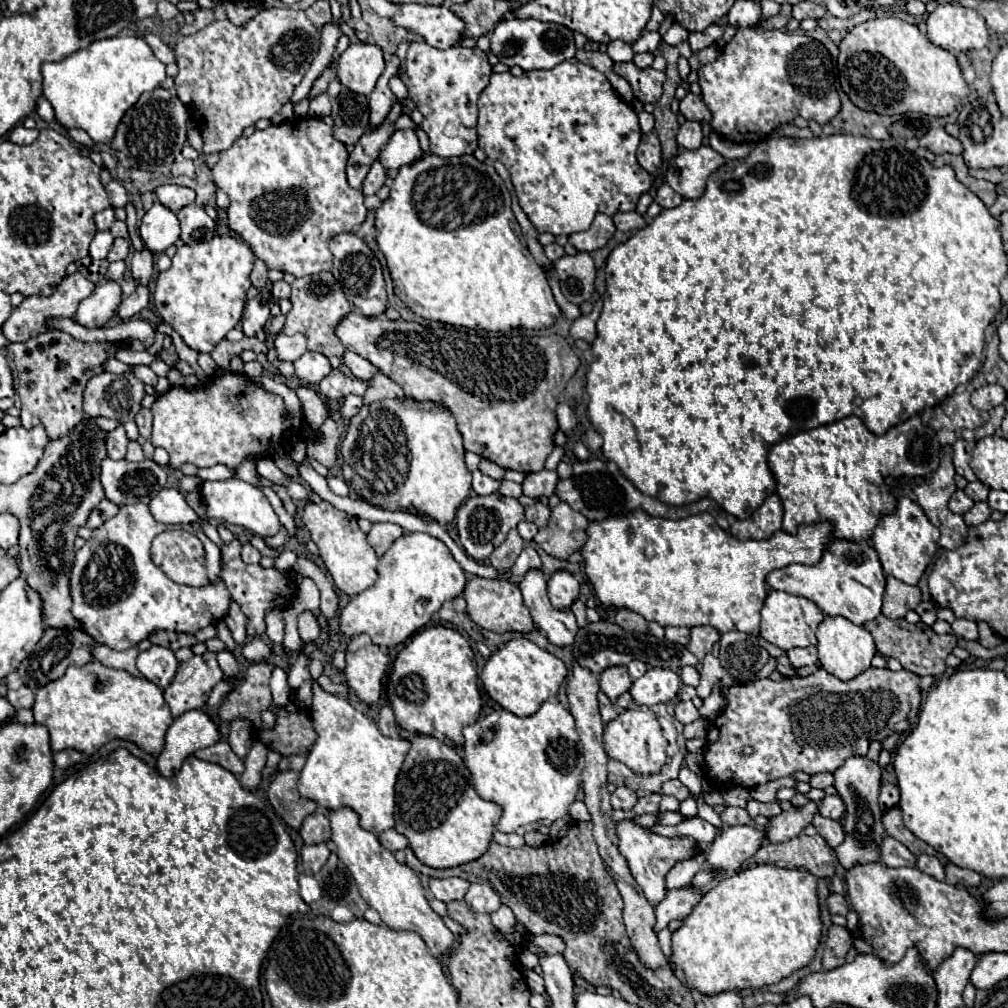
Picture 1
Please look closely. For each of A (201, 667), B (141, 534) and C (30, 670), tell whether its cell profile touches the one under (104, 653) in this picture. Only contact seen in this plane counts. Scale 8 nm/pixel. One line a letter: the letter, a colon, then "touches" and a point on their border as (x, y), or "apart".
A: apart
B: touches (114, 648)
C: touches (91, 651)

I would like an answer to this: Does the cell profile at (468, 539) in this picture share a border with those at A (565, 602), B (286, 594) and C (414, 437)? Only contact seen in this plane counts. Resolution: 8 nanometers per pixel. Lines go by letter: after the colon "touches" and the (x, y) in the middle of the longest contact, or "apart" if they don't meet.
A: apart
B: apart
C: touches (459, 507)

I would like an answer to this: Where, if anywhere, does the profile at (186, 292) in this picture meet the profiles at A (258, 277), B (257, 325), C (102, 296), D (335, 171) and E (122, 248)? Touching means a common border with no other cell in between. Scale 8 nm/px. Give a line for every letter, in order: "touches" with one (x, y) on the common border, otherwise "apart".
A: touches (250, 272)
B: touches (242, 312)
C: apart
D: touches (248, 245)
E: apart

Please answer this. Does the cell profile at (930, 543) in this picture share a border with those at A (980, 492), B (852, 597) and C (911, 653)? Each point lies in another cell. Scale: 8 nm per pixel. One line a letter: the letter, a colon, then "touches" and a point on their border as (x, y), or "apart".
A: apart
B: touches (878, 557)
C: apart

